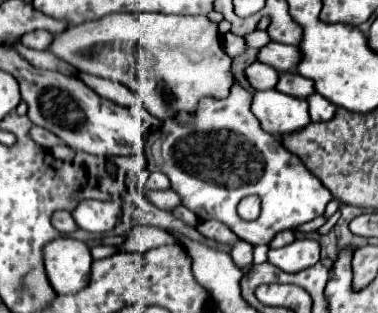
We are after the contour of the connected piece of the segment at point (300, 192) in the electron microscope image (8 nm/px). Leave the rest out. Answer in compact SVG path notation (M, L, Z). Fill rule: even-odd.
M234 79L228 99L200 99L198 109L192 115L184 115L182 123L170 125L166 121L150 133L144 143L144 155L148 159L148 171L164 173L172 183L172 191L180 195L182 205L194 211L200 221L220 221L242 241L250 245L268 245L276 233L320 217L332 201L332 193L320 183L320 179L316 179L316 175L308 171L308 167L304 167L304 163L300 163L300 159L296 159L296 155L284 149L278 139L260 131L260 123L250 111L252 95L254 91L244 89ZM246 195L260 195L262 199L262 213L254 221L244 221L236 213L238 201Z

